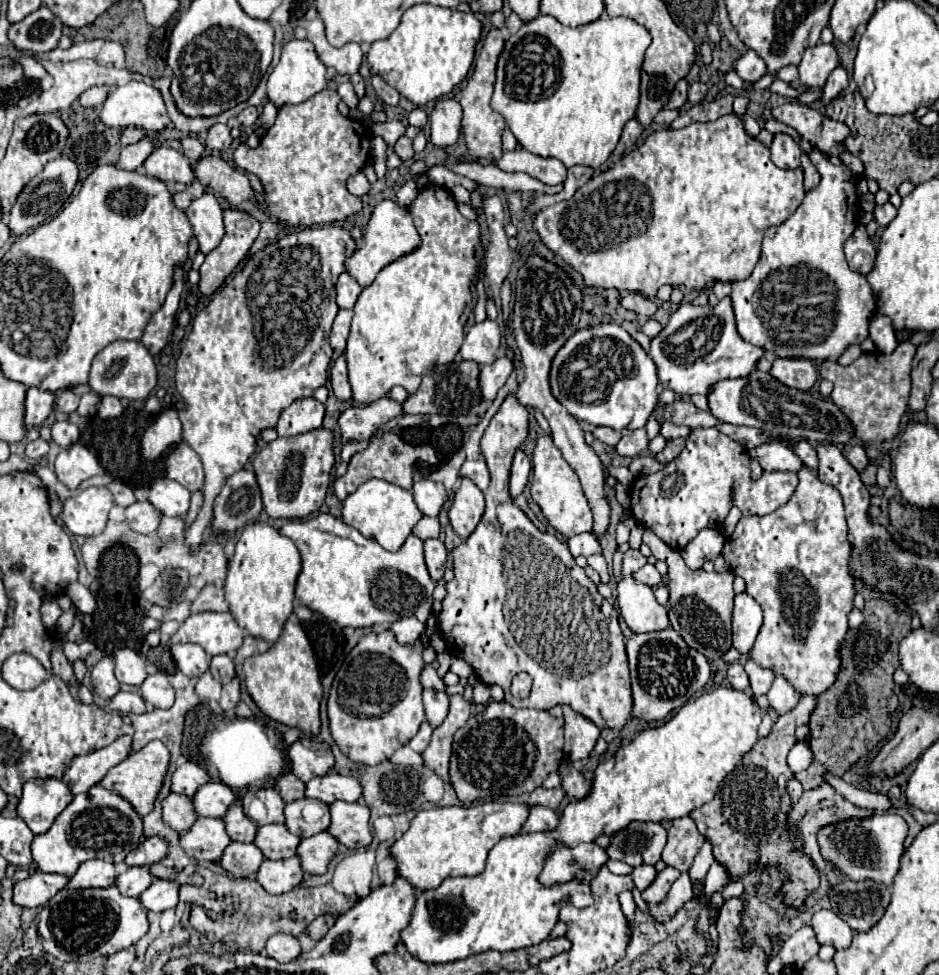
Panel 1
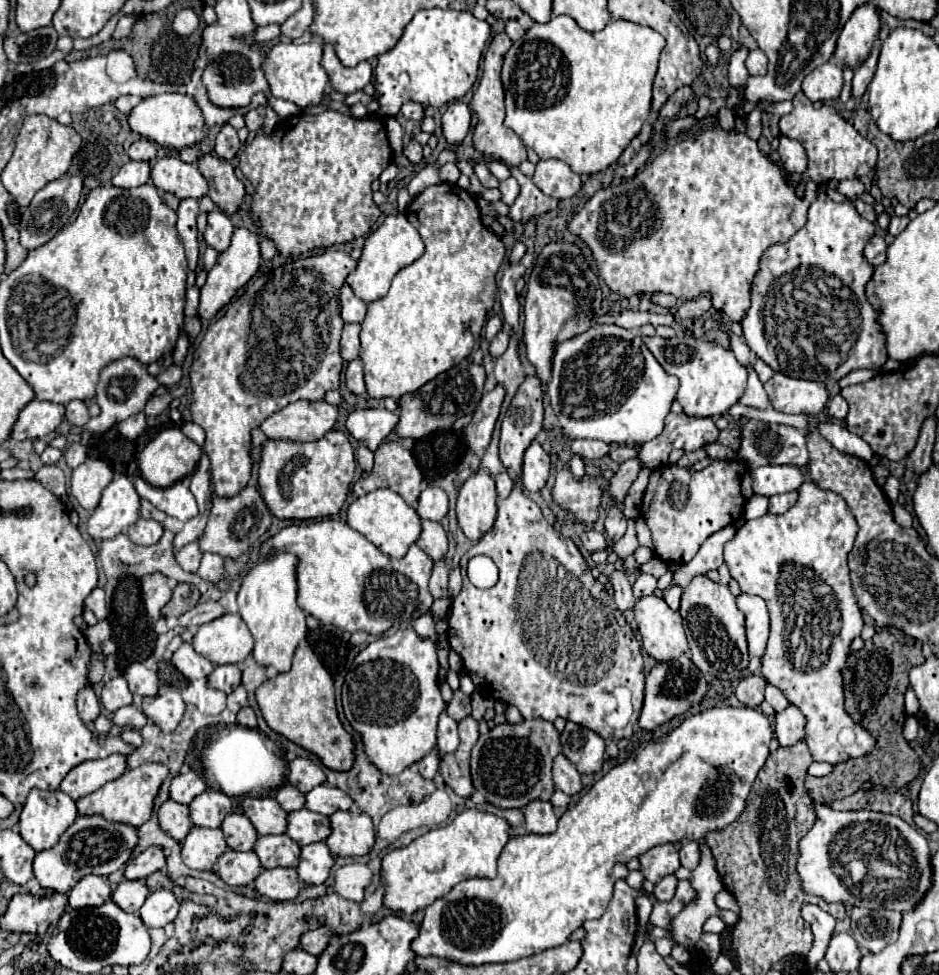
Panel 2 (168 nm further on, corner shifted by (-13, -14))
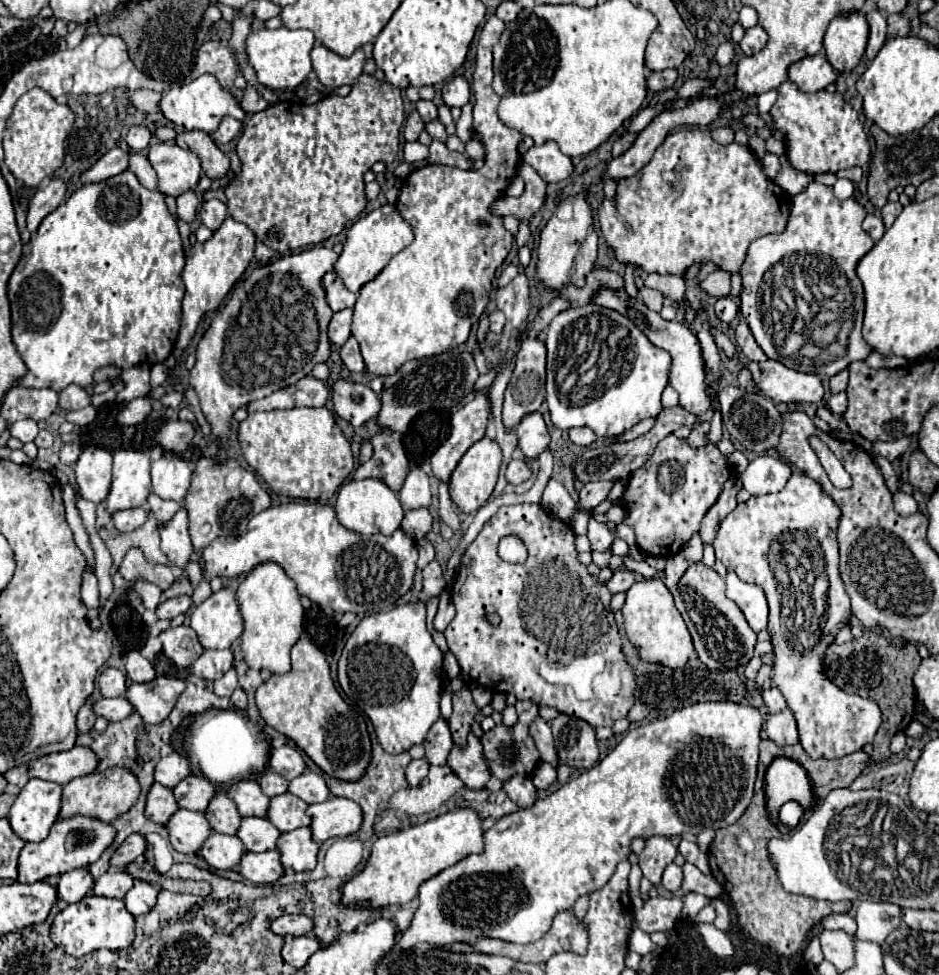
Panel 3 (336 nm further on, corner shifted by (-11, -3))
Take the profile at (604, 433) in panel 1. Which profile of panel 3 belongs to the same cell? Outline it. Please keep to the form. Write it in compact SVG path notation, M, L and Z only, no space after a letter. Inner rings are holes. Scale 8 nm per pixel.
M579 427L579 429L571 429L569 431L569 439L575 443L575 445L581 445L581 447L589 447L591 443L595 443L597 435L587 429L587 427Z

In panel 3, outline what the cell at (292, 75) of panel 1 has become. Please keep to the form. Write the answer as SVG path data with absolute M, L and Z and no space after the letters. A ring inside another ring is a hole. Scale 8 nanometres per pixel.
M287 27L281 29L261 29L257 33L249 33L247 37L247 55L249 55L249 65L257 73L257 81L263 87L269 87L273 91L287 91L299 87L307 75L313 71L311 65L311 49L313 49L315 37L307 29L297 29L291 31Z

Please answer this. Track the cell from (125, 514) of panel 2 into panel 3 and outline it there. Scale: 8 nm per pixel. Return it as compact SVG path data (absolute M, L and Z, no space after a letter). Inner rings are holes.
M149 449L113 453L113 481L105 499L107 513L143 507L151 493Z

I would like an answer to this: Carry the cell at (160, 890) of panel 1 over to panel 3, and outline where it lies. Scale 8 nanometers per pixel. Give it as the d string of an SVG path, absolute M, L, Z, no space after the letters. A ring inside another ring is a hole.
M137 881L135 887L125 895L125 905L135 917L147 915L157 903L157 895L159 895L157 885L151 885L147 881Z

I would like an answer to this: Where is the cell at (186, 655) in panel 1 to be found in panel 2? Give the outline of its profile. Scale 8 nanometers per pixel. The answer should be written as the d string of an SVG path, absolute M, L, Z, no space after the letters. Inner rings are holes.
M183 642L171 656L171 664L187 678L187 680L195 680L195 678L207 678L213 670L213 664L203 658L201 654L197 654L193 650L191 644Z

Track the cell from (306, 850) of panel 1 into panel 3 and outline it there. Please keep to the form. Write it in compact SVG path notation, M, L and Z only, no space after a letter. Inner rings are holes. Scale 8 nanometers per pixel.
M299 827L279 837L283 867L291 871L313 871L317 865L319 843L311 837L311 827Z

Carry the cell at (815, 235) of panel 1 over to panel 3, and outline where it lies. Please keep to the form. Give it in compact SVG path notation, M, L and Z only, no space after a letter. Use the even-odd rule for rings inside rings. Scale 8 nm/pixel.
M811 181L803 193L793 197L787 229L783 233L763 235L751 241L747 259L741 267L743 291L739 309L747 319L755 341L769 359L775 359L795 371L833 377L835 373L849 367L853 361L869 357L873 349L861 337L865 311L863 285L855 273L857 263L875 245L875 241L861 229L865 217L865 207L853 197L841 201L833 195L831 187ZM795 275L801 275L805 279L807 287L811 289L823 311L833 311L833 325L827 329L831 329L829 333L833 333L833 337L837 339L833 341L833 337L825 337L825 349L817 345L807 345L799 351L793 351L793 347L789 347L791 351L785 349L787 341L795 333L795 313L783 301L783 289L789 287L787 281L793 281Z

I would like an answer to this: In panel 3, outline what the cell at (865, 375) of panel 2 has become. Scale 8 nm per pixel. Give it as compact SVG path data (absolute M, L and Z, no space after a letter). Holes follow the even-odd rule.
M847 369L839 371L837 375L833 375L833 377L831 377L831 381L829 381L831 393L837 393L837 391L845 391L845 389L847 389L847 379L849 379L849 371L847 371Z

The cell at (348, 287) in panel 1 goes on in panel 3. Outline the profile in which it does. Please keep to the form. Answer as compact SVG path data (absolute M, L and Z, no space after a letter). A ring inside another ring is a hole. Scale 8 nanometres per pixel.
M329 271L325 277L323 277L323 287L327 291L327 303L333 311L341 311L341 309L347 309L347 307L355 307L355 301L357 301L357 295L351 293L343 281L337 277L335 271Z

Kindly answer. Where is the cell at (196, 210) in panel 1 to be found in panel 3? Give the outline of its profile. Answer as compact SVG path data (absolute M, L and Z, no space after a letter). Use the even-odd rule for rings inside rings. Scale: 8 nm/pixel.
M209 199L203 203L201 207L201 223L205 227L209 227L211 231L217 231L221 227L221 223L227 219L227 205L219 199Z

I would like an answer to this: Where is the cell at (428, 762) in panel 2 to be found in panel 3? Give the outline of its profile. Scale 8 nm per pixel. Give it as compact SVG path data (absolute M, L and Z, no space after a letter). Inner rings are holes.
M425 757L417 759L417 761L411 761L409 767L407 767L407 781L409 781L409 785L421 783L427 777L427 771L429 771L429 763L427 763Z

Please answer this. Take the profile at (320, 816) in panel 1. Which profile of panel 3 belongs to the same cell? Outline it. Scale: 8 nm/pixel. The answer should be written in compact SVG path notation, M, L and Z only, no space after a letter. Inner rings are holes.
M283 793L271 799L269 803L269 815L267 819L283 833L299 829L299 827L309 827L311 819L307 815L307 803L291 793Z

